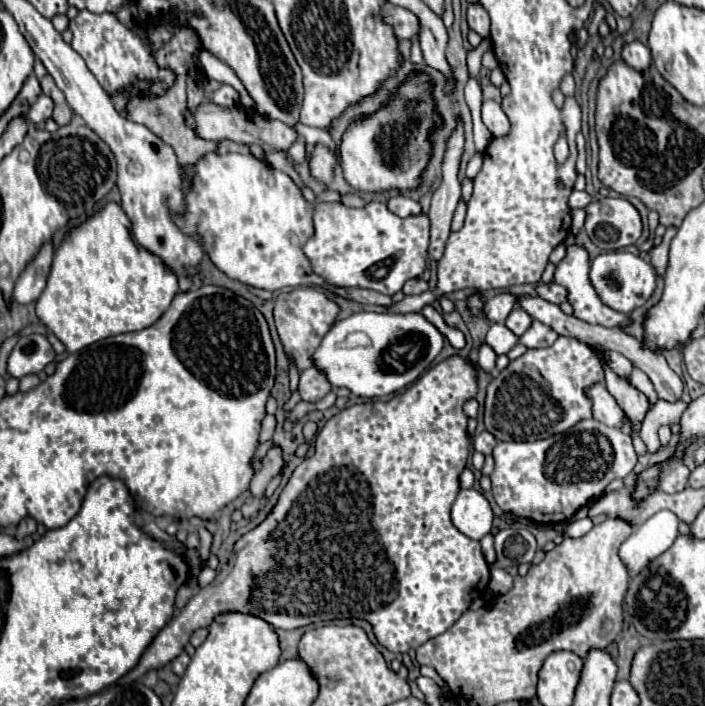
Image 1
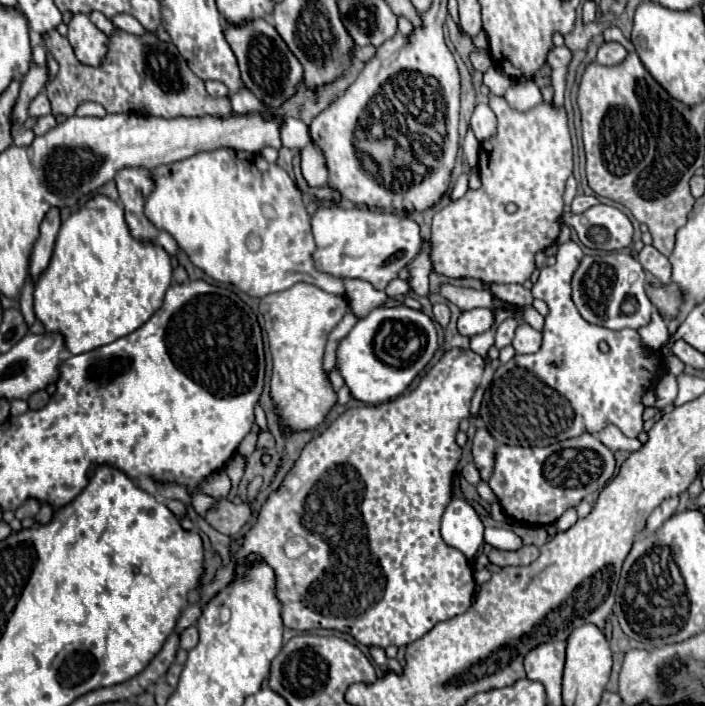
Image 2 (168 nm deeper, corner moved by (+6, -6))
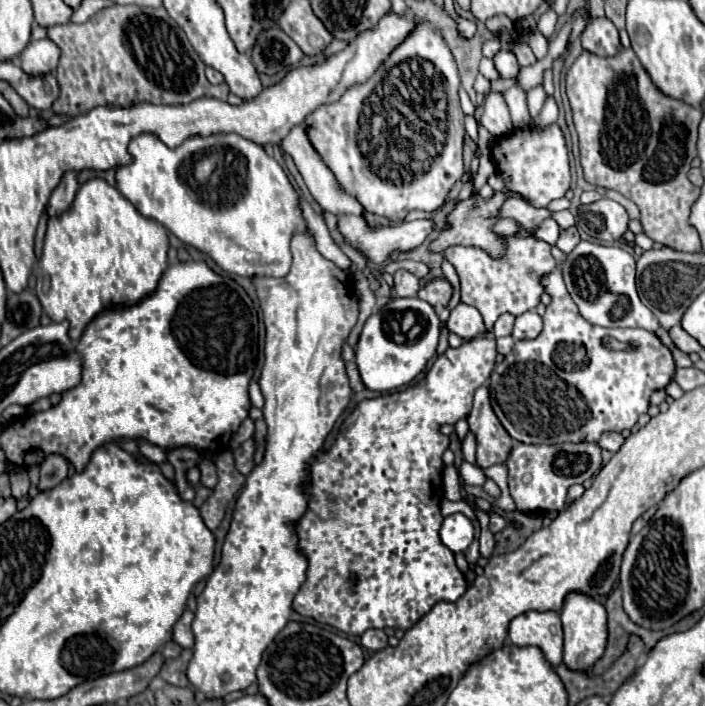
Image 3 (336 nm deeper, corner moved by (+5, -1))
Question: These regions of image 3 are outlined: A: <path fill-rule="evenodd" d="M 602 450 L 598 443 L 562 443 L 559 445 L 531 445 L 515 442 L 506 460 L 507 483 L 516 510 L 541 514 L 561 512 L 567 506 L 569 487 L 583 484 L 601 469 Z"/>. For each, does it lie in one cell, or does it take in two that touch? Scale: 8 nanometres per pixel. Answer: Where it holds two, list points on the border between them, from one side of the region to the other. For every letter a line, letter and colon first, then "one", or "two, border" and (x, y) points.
A: one

